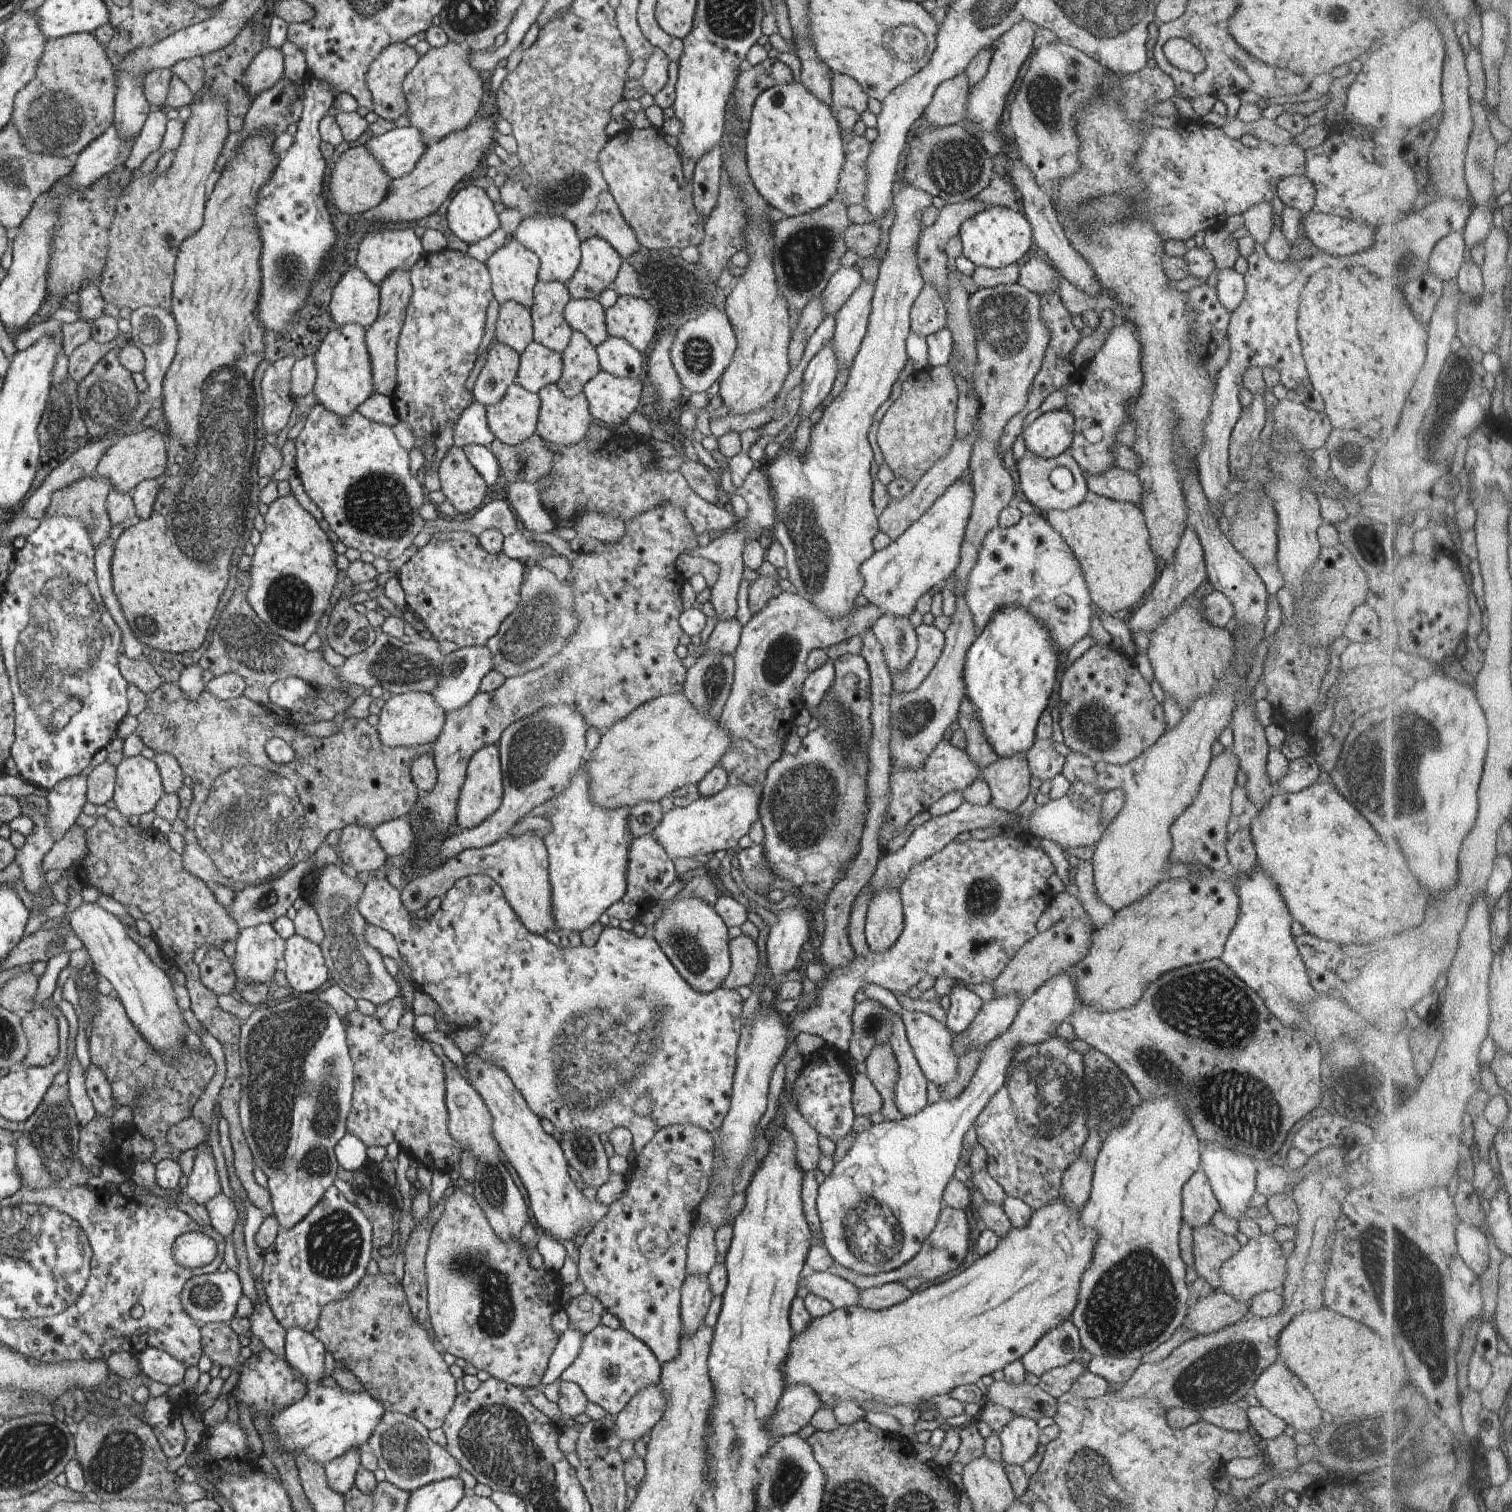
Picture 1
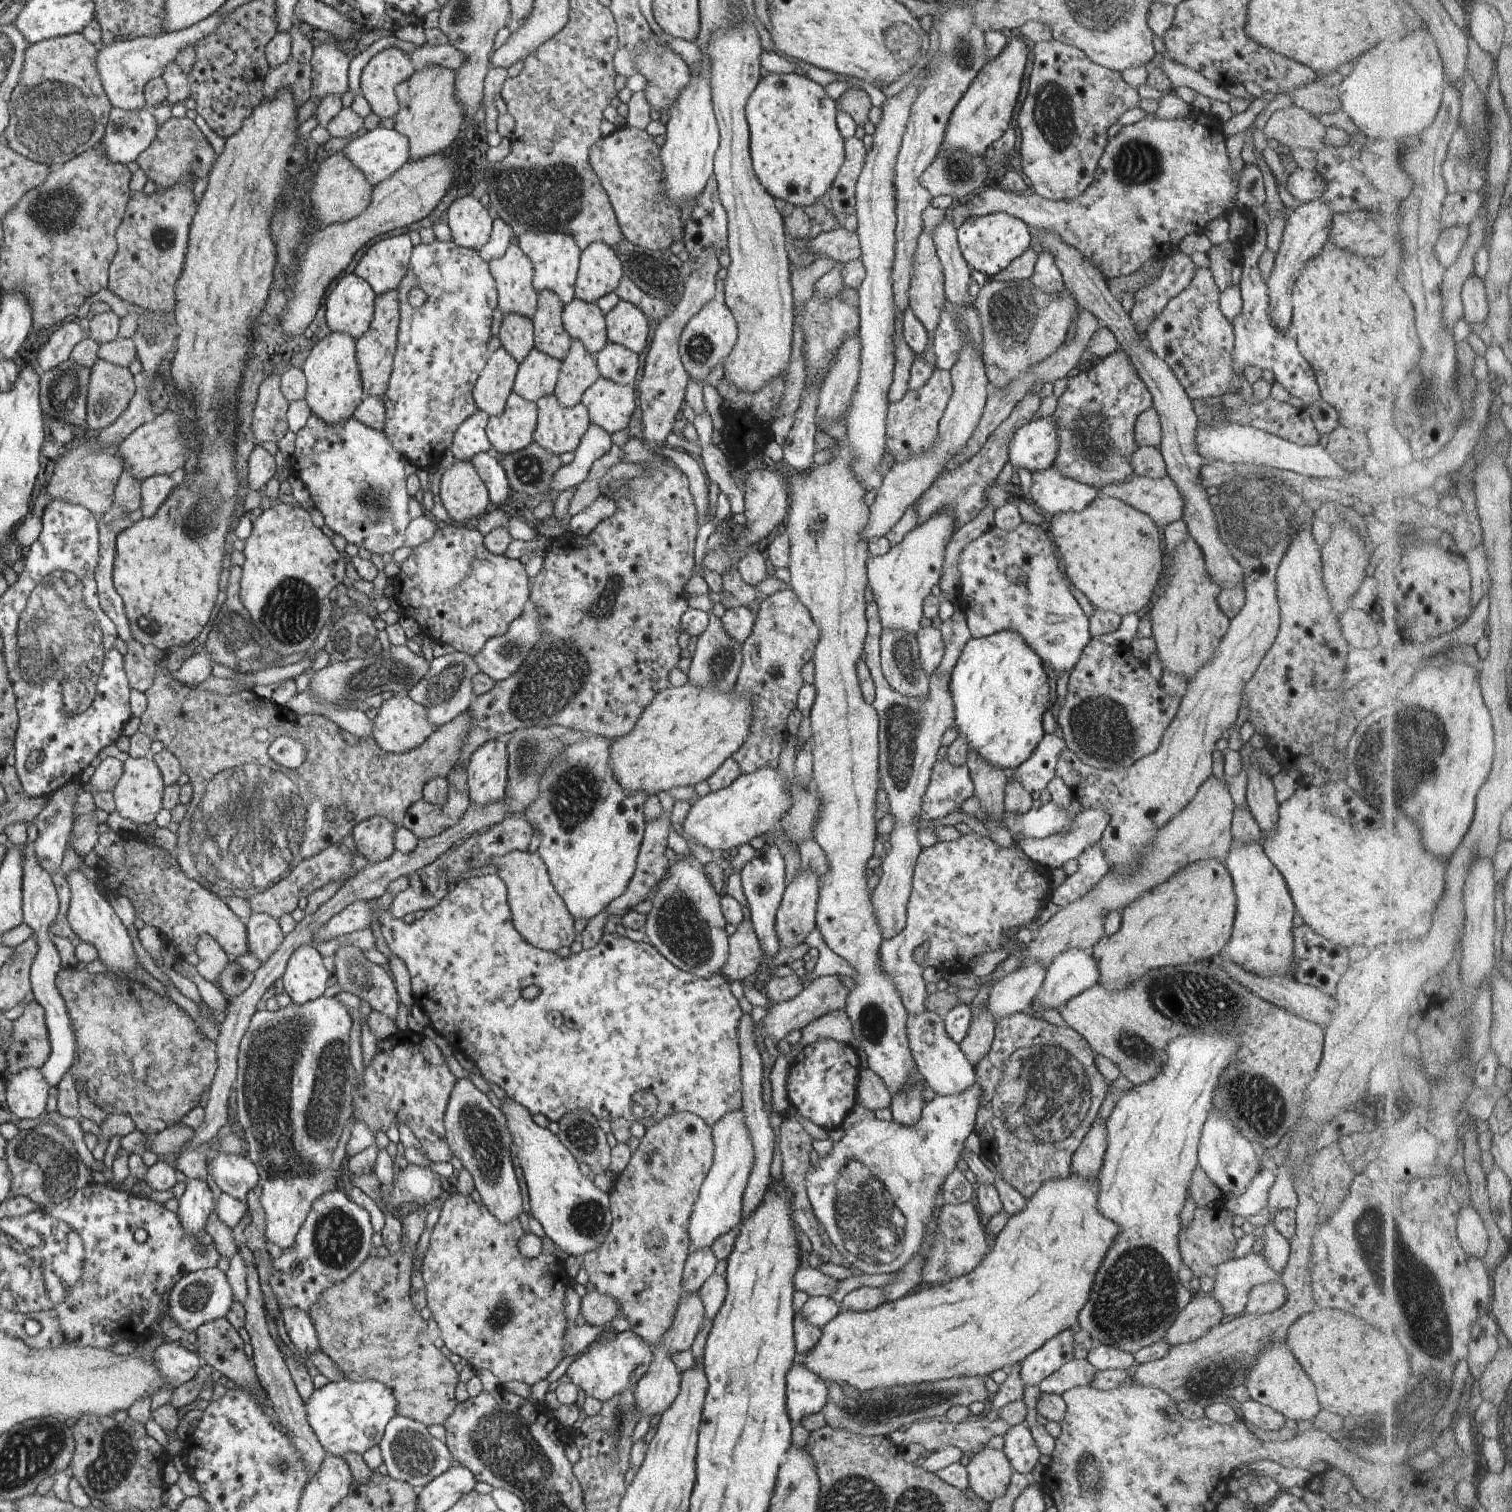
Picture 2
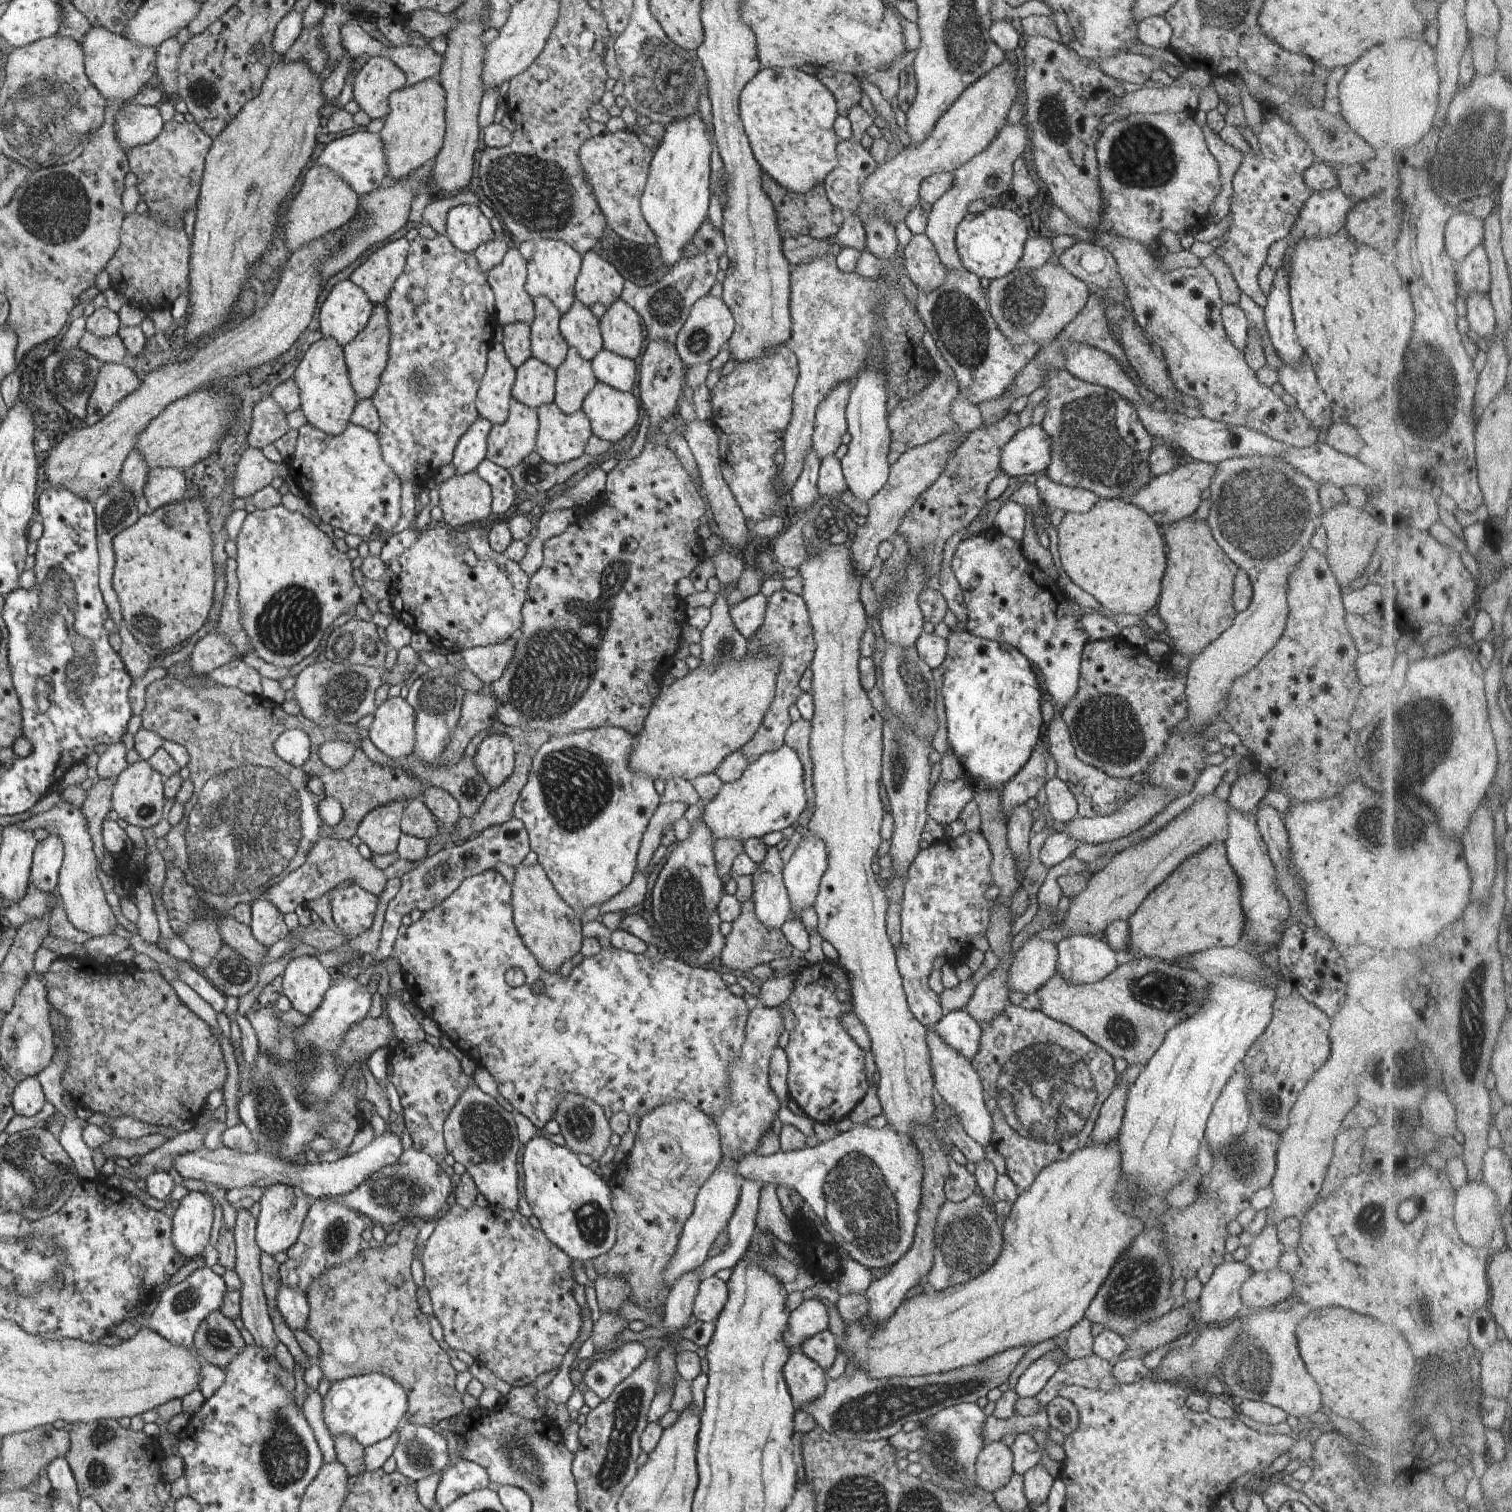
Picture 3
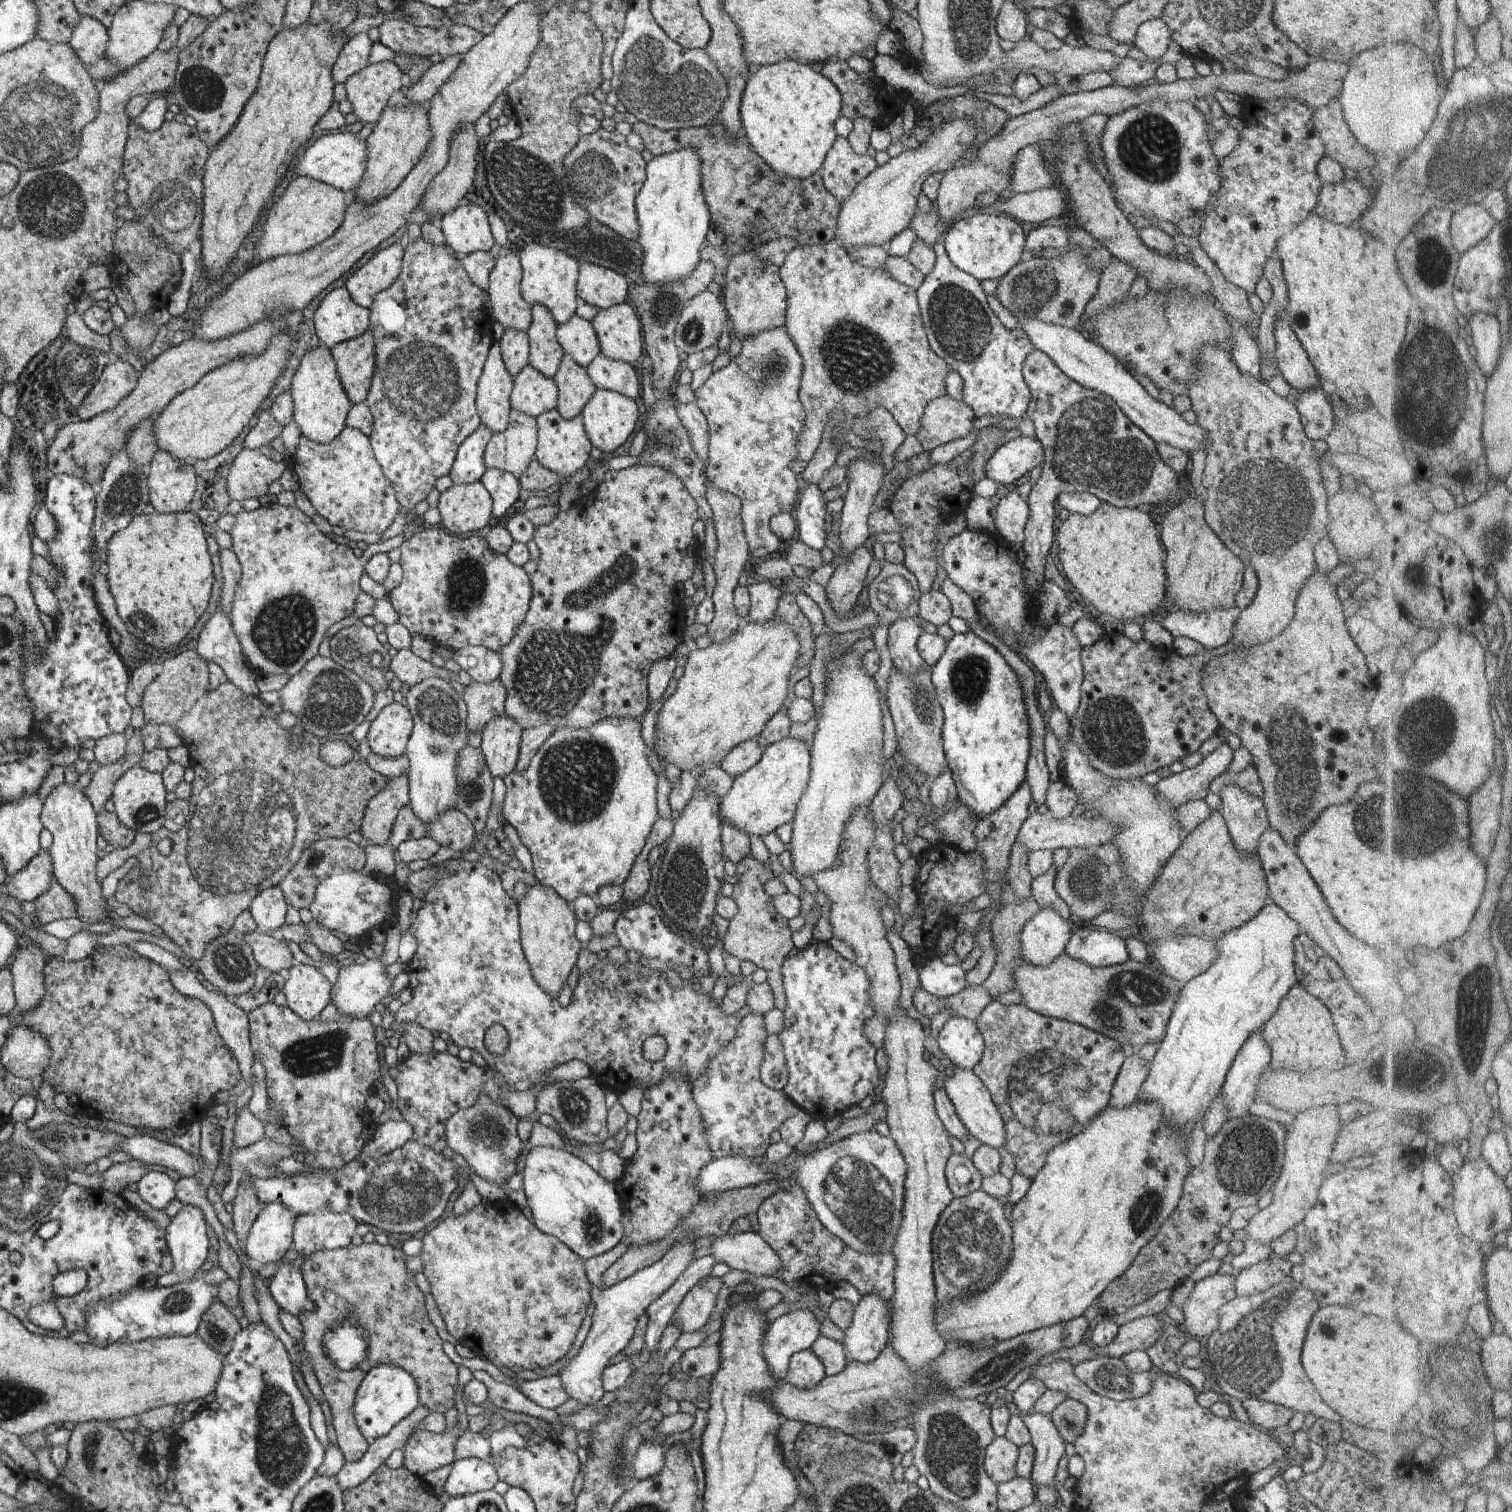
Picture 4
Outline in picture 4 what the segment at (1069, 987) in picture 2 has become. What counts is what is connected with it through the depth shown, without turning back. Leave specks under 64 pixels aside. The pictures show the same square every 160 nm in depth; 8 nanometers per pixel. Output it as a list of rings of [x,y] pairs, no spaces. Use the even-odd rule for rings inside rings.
[[[1084,927],[1072,929],[1064,954],[1092,968],[1111,967],[1129,960],[1129,952],[1120,933]]]

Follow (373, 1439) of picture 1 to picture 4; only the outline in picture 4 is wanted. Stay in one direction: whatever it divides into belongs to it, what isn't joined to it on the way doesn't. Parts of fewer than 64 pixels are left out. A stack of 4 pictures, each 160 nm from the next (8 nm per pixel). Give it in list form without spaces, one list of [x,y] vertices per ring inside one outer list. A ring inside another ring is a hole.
[[[456,1425],[441,1434],[425,1432],[422,1428],[414,1429],[402,1449],[402,1468],[423,1478],[426,1473],[451,1465],[454,1461],[455,1436]]]

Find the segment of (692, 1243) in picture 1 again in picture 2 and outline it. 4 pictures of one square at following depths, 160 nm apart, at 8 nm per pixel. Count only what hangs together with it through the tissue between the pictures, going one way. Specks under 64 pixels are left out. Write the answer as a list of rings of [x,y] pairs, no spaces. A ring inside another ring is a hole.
[[[710,1247],[694,1250],[687,1255],[682,1270],[680,1298],[685,1293],[699,1290],[705,1280],[714,1273],[715,1262],[716,1258]]]

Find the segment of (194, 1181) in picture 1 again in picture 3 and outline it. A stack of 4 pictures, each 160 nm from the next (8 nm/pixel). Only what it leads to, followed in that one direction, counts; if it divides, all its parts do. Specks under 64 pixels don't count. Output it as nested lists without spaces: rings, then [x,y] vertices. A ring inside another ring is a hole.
[[[188,1192],[175,1208],[172,1219],[172,1243],[177,1252],[191,1261],[201,1255],[209,1242],[213,1221],[210,1198],[201,1192]]]

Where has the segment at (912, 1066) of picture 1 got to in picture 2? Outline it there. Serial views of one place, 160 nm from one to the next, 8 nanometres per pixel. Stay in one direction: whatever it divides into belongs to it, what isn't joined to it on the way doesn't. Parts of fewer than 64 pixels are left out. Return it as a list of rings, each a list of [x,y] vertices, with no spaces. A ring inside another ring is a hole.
[[[917,1072],[913,1076],[914,1082],[911,1086],[905,1086],[900,1091],[895,1091],[890,1095],[890,1105],[888,1106],[892,1120],[897,1124],[910,1127],[919,1120],[924,1100],[922,1090],[925,1082]]]

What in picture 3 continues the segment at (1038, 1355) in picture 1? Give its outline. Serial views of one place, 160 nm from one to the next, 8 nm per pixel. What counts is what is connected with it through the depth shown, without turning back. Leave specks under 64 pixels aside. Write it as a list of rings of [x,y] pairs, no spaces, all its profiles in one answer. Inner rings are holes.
[[[1063,1346],[1055,1348],[1055,1350],[1043,1354],[1038,1360],[1027,1366],[1017,1378],[1017,1385],[1014,1390],[1018,1398],[1035,1397],[1045,1387],[1049,1377],[1057,1370],[1059,1366],[1057,1358],[1064,1352]]]

